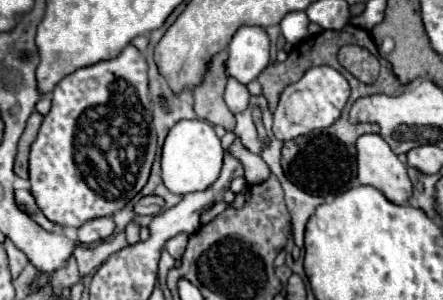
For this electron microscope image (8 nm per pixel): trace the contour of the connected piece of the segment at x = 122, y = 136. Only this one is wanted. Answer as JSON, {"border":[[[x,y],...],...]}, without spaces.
{"border":[[[134,45],[110,59],[82,67],[64,77],[52,91],[52,109],[44,117],[30,151],[32,195],[42,213],[58,223],[80,227],[82,223],[120,211],[148,181],[156,155],[156,131],[152,125],[152,97],[148,89],[148,63]]]}

